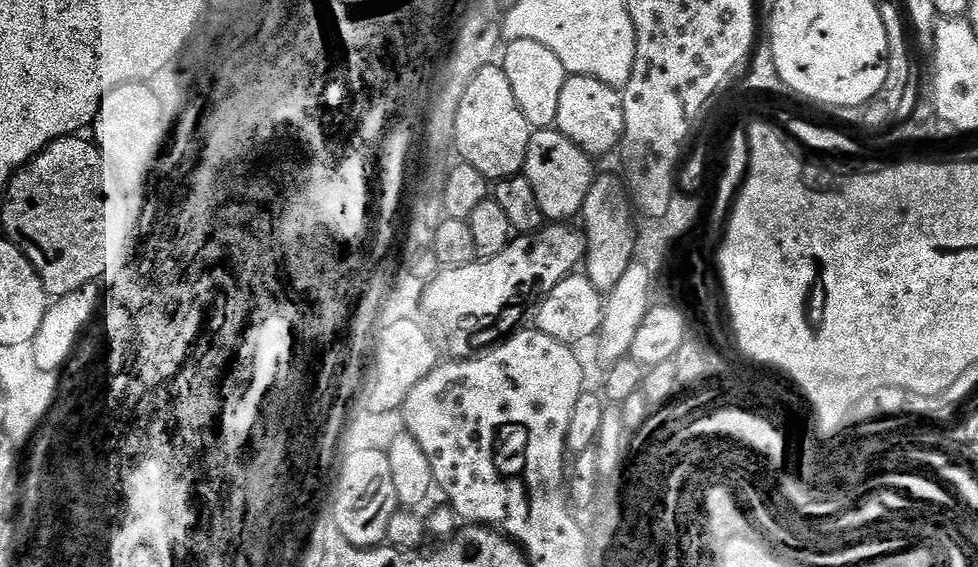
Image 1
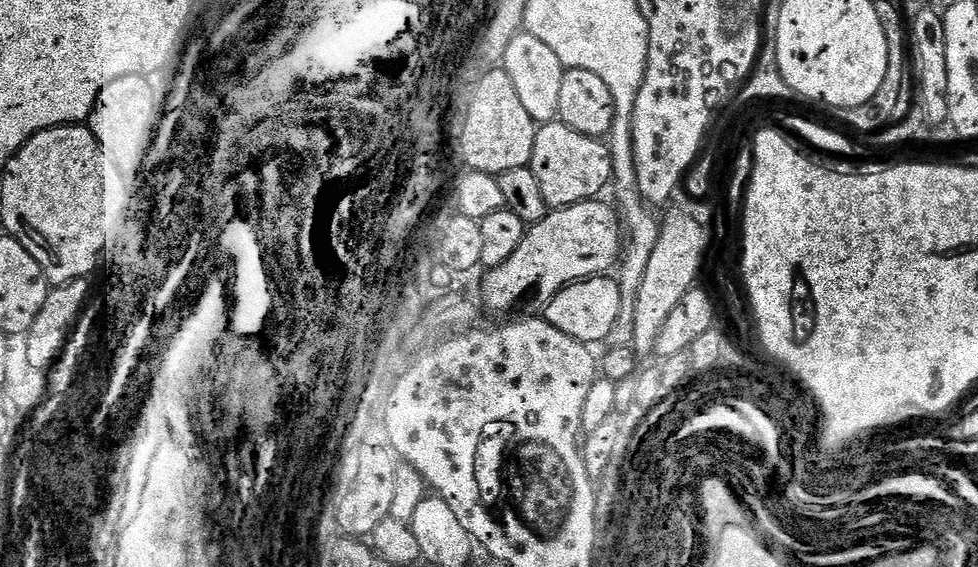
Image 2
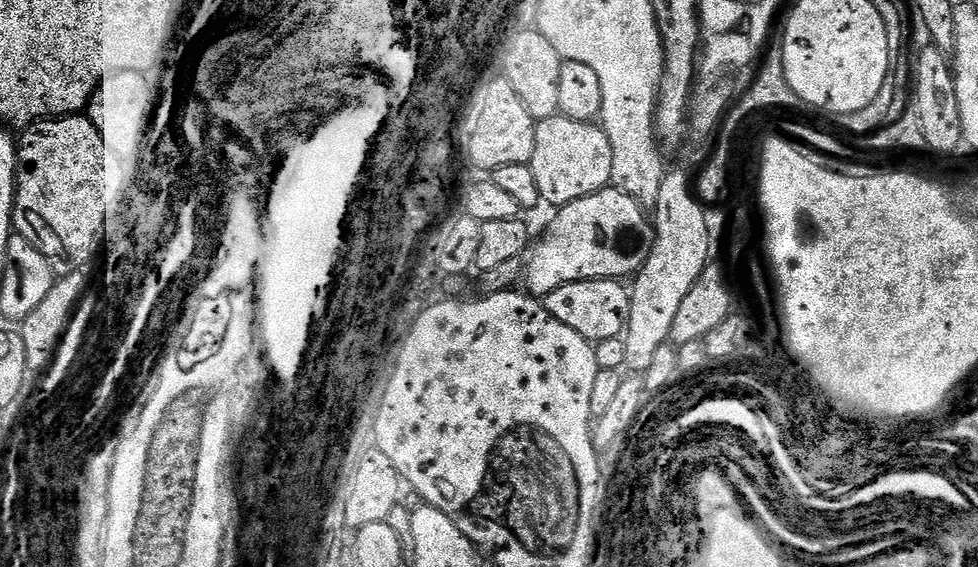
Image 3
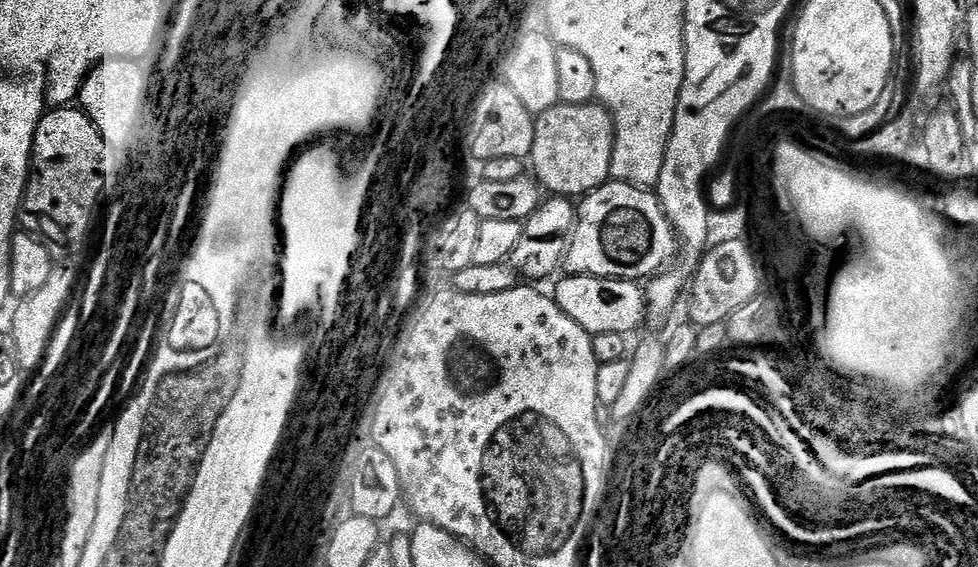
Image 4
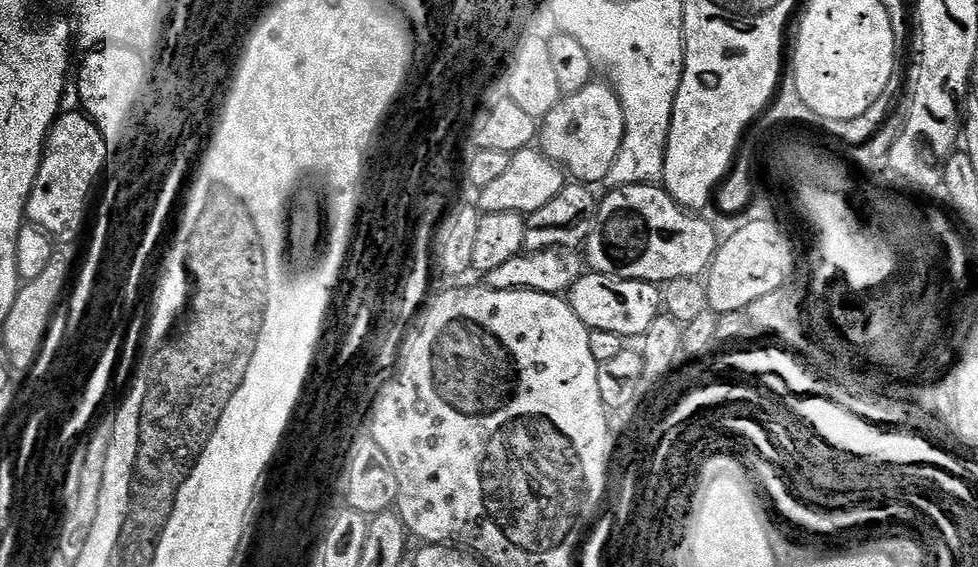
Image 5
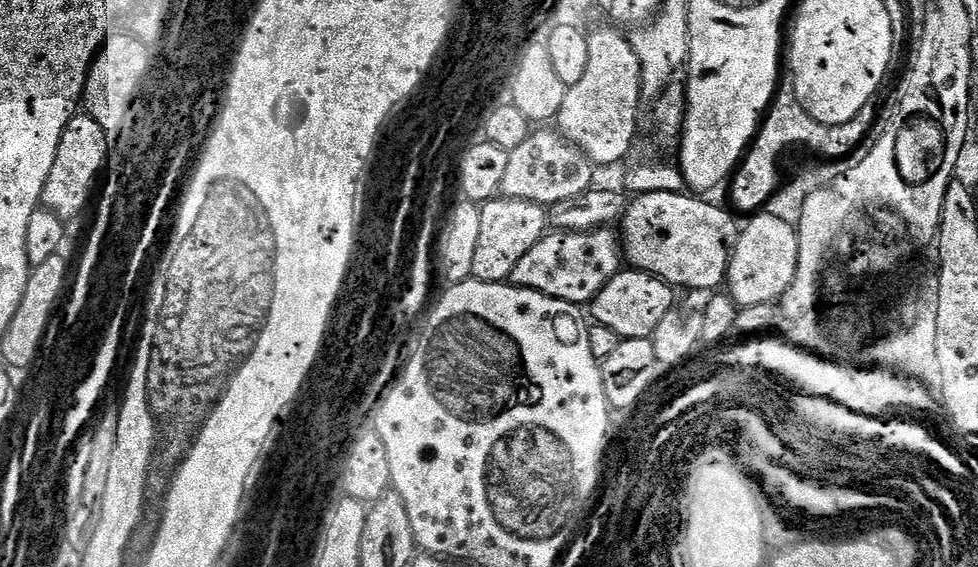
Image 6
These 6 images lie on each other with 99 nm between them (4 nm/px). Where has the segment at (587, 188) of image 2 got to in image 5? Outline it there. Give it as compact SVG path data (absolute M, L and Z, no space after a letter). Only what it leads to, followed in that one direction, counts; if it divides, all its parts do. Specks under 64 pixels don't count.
M593 82L588 84L578 94L573 96L564 96L550 110L550 114L543 117L542 123L538 128L538 144L544 155L552 159L553 162L560 165L573 181L579 182L584 186L593 186L599 182L607 181L610 174L610 166L614 166L618 158L618 150L622 146L624 137L624 115L620 100L612 85L607 82Z

